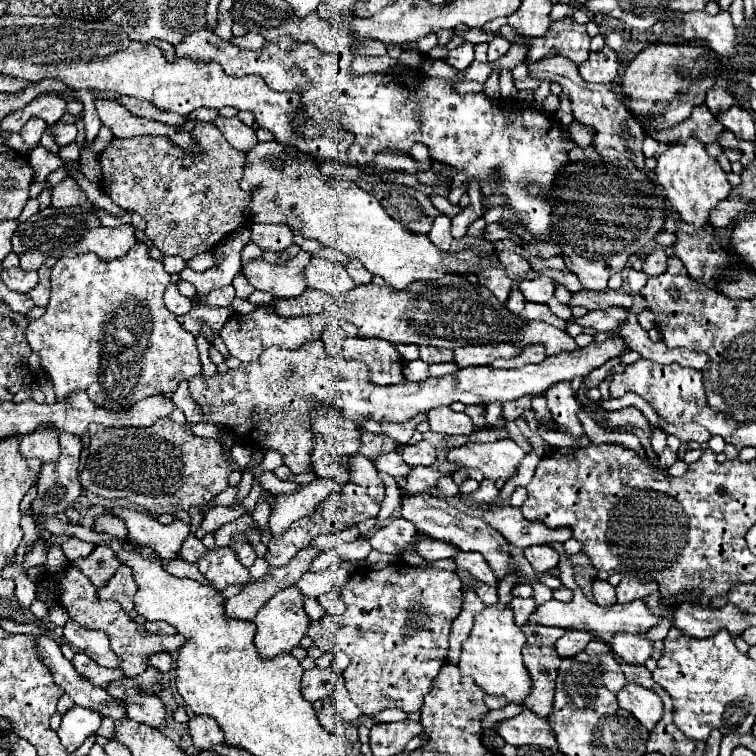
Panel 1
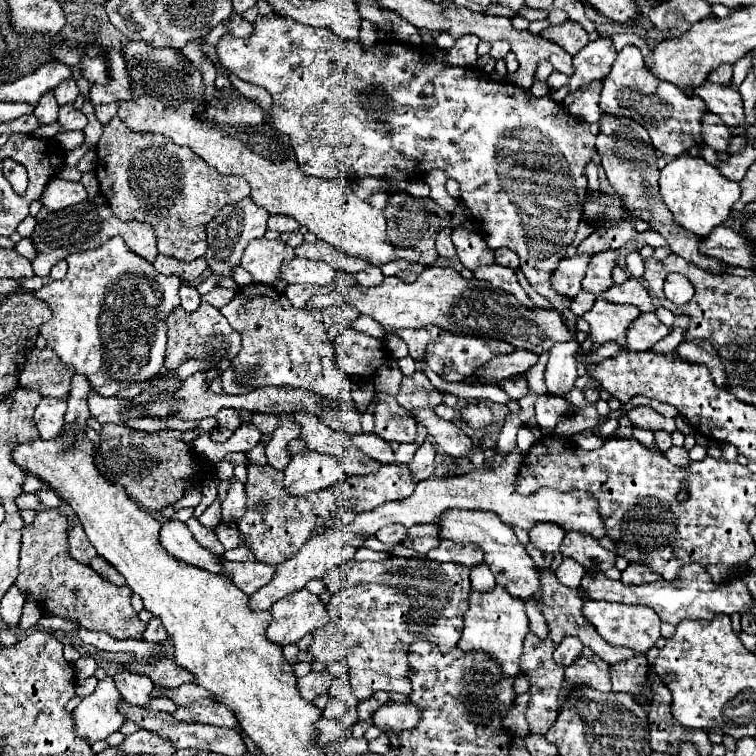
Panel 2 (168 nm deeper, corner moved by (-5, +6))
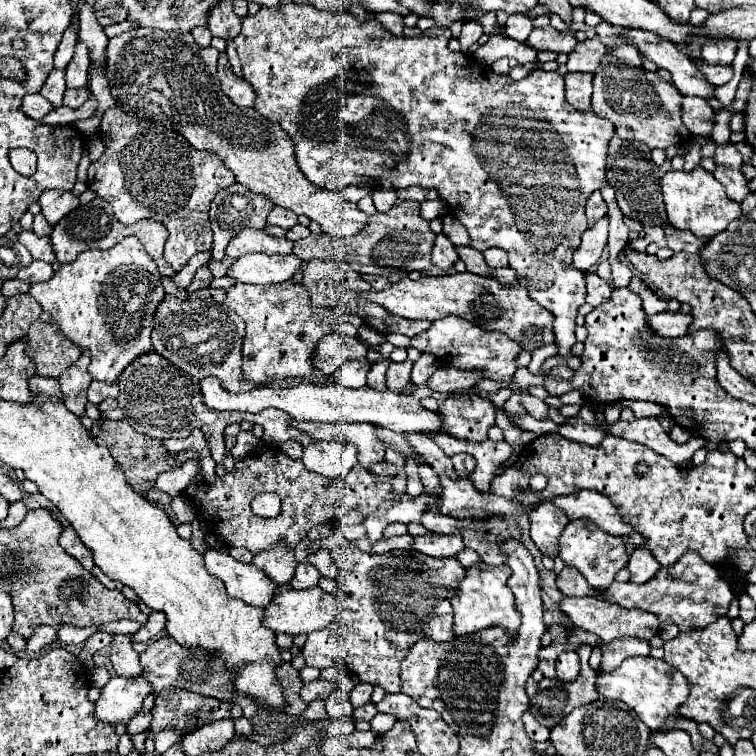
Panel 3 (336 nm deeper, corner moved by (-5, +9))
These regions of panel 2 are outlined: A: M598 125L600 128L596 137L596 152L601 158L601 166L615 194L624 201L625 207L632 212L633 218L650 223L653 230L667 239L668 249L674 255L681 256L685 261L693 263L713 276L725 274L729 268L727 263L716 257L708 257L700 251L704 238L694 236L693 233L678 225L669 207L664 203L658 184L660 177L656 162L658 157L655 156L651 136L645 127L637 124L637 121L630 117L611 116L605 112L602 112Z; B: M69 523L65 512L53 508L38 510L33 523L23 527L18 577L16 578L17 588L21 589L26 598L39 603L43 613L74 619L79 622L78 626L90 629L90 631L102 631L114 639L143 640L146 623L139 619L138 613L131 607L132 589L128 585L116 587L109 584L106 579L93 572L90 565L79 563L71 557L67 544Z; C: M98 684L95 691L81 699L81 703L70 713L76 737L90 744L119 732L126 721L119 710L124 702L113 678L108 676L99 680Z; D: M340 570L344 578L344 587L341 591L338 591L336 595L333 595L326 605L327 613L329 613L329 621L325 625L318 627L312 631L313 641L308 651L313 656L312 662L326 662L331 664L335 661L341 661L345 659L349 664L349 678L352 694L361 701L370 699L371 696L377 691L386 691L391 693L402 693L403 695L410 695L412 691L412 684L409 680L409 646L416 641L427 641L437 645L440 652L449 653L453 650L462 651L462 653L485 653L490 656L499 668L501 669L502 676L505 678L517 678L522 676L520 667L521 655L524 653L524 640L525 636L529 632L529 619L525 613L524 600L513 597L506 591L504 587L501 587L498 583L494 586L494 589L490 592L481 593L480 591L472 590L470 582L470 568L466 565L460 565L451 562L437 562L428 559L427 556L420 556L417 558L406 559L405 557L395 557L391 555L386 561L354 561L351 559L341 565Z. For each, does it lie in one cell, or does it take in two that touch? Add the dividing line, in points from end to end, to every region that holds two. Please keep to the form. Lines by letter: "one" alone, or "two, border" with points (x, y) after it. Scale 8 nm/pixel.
A: one
B: one
C: one
D: two, border (472, 590), (468, 594), (467, 608), (461, 617), (463, 626), (456, 643), (457, 648)

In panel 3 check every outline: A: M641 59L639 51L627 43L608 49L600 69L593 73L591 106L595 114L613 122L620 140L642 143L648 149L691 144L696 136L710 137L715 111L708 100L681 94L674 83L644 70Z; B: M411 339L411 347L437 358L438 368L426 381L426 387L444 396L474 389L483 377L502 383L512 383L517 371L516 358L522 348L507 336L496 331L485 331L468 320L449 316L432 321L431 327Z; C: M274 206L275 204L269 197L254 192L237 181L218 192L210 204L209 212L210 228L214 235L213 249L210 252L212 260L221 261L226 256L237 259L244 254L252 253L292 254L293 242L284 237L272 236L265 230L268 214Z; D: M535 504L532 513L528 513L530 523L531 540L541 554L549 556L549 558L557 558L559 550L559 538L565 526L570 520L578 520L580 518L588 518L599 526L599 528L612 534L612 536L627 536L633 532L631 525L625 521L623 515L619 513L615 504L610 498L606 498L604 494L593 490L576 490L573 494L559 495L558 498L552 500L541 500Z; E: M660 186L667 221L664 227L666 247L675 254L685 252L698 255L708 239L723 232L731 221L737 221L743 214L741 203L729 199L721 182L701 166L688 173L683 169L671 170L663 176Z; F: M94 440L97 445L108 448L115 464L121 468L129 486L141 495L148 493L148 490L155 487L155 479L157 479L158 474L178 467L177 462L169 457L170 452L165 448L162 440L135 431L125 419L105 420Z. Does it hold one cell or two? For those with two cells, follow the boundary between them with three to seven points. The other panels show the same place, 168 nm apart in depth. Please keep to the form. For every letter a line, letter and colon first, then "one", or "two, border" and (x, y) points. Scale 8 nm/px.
A: two, border (684, 95), (680, 101), (680, 118), (693, 137)
B: two, border (439, 366), (475, 369), (484, 376)
C: two, border (264, 228), (258, 229), (246, 226), (241, 229), (226, 245), (224, 250), (226, 255)
D: two, border (551, 500), (554, 505), (565, 512), (569, 521)
E: two, border (667, 223), (672, 227), (688, 230), (698, 237), (707, 239)
F: one

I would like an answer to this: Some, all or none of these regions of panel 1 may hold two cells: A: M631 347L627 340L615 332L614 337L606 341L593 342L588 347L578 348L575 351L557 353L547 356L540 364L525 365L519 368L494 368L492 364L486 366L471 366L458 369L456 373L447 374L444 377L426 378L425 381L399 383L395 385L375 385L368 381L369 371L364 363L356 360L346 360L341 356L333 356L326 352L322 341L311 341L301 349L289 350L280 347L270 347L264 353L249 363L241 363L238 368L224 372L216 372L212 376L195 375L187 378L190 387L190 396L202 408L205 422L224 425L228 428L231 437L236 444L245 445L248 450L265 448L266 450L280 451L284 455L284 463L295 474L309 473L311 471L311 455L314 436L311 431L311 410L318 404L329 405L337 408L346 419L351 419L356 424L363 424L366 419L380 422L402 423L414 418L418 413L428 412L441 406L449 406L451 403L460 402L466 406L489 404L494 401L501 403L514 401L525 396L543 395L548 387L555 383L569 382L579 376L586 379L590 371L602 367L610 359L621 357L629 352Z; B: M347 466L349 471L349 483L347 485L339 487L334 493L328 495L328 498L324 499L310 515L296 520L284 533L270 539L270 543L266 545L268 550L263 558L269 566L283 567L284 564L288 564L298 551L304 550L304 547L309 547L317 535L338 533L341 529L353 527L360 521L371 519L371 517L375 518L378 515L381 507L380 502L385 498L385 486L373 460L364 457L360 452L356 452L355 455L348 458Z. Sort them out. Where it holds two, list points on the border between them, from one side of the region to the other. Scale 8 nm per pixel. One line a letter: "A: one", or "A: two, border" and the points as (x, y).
A: one
B: two, border (349, 483), (352, 482), (361, 486), (379, 502)

